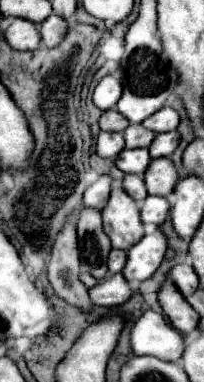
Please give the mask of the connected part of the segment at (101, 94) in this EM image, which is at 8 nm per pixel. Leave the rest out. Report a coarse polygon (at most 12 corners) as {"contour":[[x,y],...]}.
{"contour":[[104,77],[92,95],[100,111],[114,109],[122,83]]}

